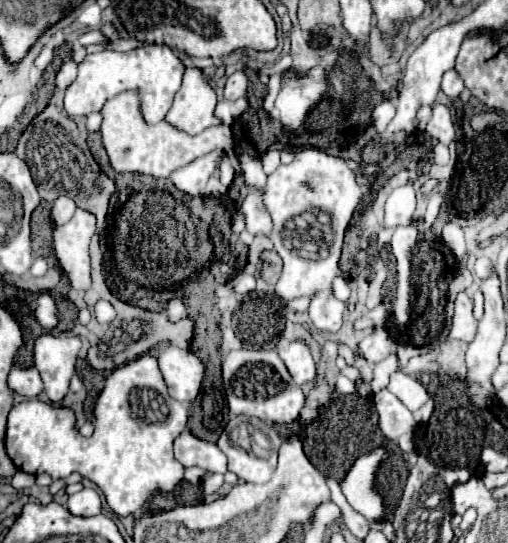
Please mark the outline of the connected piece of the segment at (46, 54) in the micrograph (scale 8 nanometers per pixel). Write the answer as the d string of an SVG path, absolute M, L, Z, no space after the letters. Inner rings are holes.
M44 47L36 58L34 64L41 71L44 72L48 65L51 63L54 57L54 52L51 48Z

